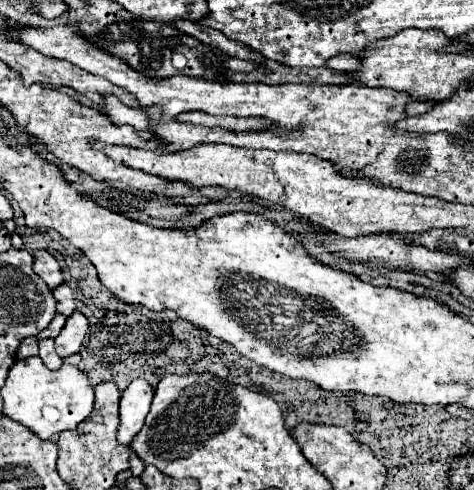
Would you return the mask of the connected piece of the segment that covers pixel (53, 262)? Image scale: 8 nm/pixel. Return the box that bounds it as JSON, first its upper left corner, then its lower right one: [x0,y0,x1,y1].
[33,251,63,289]

